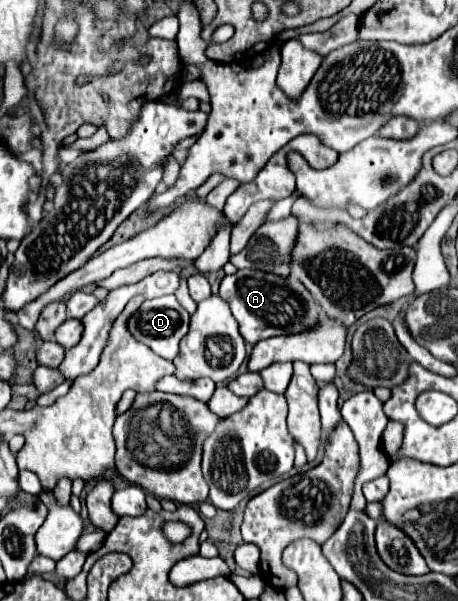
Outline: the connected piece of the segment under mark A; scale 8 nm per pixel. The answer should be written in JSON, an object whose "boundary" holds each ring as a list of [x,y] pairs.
{"boundary":[[[239,269],[237,273],[223,277],[219,295],[229,301],[231,313],[239,323],[239,333],[247,343],[257,343],[279,335],[307,333],[321,321],[321,309],[313,295],[293,277],[281,277],[257,269]]]}

